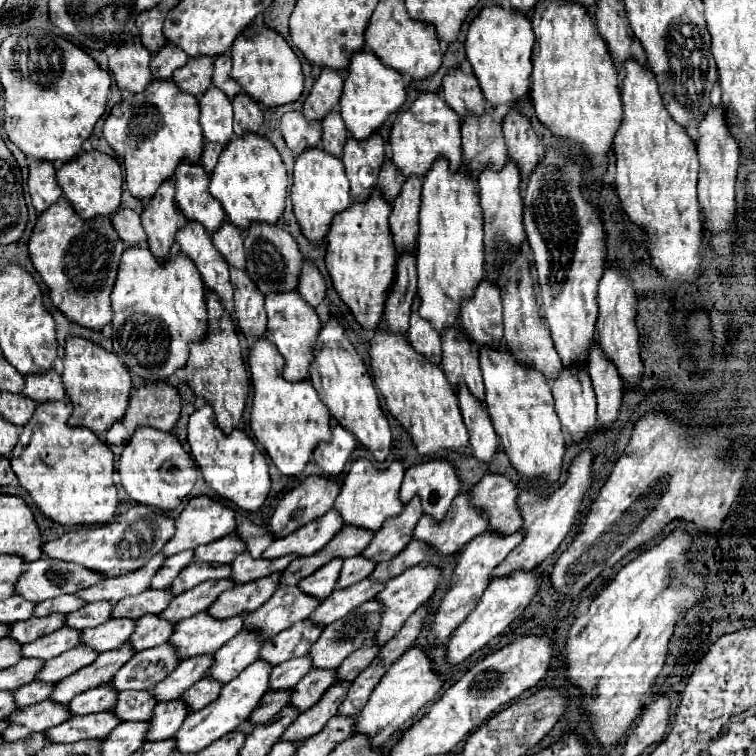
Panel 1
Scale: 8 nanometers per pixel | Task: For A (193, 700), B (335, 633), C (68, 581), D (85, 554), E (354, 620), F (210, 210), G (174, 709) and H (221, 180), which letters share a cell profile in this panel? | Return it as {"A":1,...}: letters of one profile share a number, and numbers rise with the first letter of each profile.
{"A":1,"B":2,"C":3,"D":4,"E":2,"F":5,"G":6,"H":7}

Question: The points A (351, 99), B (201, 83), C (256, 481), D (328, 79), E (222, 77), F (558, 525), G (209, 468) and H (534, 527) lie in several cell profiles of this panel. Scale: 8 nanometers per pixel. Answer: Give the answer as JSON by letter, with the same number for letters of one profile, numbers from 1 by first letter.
{"A":1,"B":2,"C":3,"D":4,"E":5,"F":6,"G":3,"H":6}

